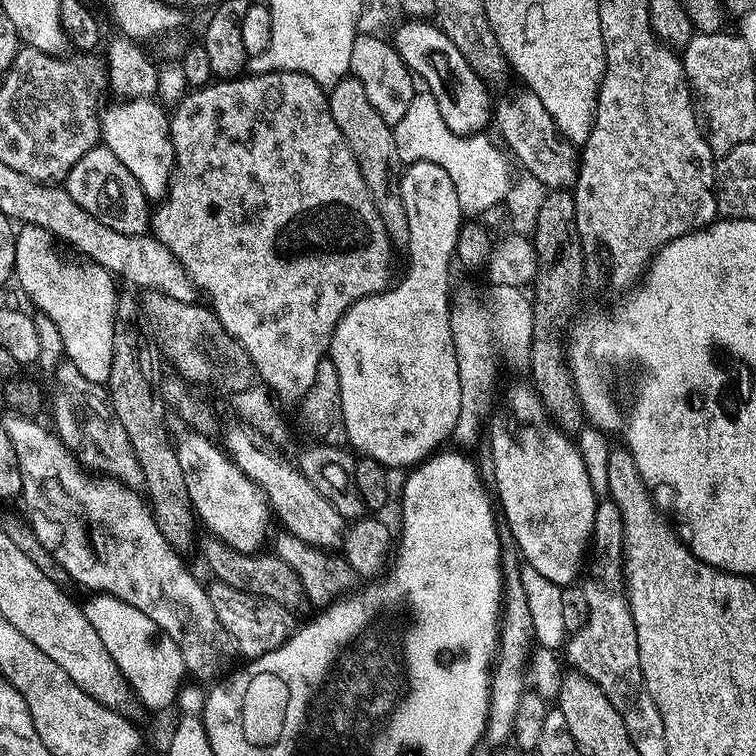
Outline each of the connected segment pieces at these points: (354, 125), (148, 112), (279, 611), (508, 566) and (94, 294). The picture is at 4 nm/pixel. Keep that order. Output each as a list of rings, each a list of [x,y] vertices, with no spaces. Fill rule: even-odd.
[[[351,74],[331,85],[327,97],[330,114],[334,114],[334,122],[338,130],[342,130],[342,138],[346,138],[358,162],[358,170],[362,170],[366,190],[370,190],[374,210],[378,210],[378,218],[382,218],[382,226],[389,240],[396,246],[407,245],[410,226],[406,226],[406,206],[402,206],[402,163],[398,158],[398,146],[394,142],[393,125],[382,122],[382,114],[374,110],[362,82],[358,82]]]
[[[155,99],[128,100],[116,102],[113,108],[105,107],[102,112],[102,144],[109,147],[122,165],[134,174],[150,202],[164,200],[176,167],[176,154],[169,113]]]
[[[219,582],[209,583],[207,590],[210,606],[214,606],[214,614],[218,614],[218,622],[222,622],[222,626],[231,634],[241,657],[255,658],[278,650],[298,627],[298,620],[292,617],[295,616],[293,609],[278,606],[278,602],[270,602],[242,590],[234,590],[234,586]]]
[[[503,513],[496,515],[496,530],[499,540],[500,577],[503,582],[501,626],[498,630],[498,657],[489,681],[487,726],[483,743],[499,745],[511,733],[514,713],[518,708],[518,698],[526,688],[526,663],[531,657],[534,644],[533,622],[528,609],[524,586],[522,586],[522,557],[515,542],[507,518]]]
[[[20,224],[16,232],[14,276],[17,281],[20,279],[29,298],[52,319],[64,343],[67,363],[78,366],[80,373],[90,378],[90,382],[107,385],[114,362],[118,299],[117,281],[112,273],[98,266],[98,262],[87,260],[85,256],[69,254],[62,247],[61,241],[50,234],[50,230],[42,230],[42,226],[33,224]]]

